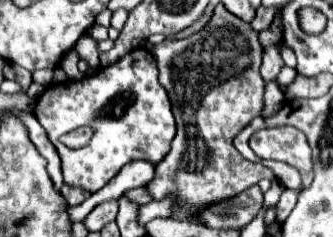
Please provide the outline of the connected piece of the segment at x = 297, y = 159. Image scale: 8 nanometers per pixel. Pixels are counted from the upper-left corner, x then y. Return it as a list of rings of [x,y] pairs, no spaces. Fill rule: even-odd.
[[[276,126],[276,130],[270,132],[270,144],[272,154],[276,154],[280,162],[286,162],[294,166],[302,176],[302,186],[310,186],[314,172],[312,172],[312,150],[306,142],[304,132],[296,130],[294,126]],[[288,134],[288,136],[284,136]]]

